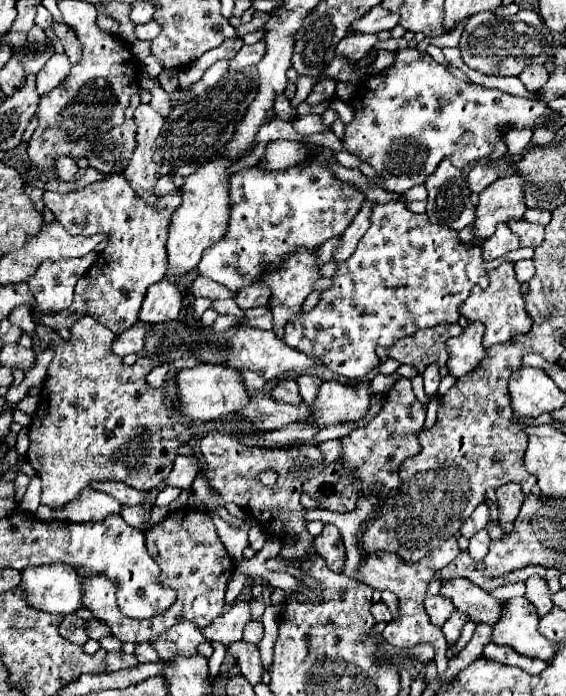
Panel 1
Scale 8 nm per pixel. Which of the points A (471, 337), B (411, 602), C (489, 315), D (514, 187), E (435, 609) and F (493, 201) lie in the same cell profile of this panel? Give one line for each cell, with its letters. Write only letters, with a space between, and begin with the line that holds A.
A
B
C
D F
E

